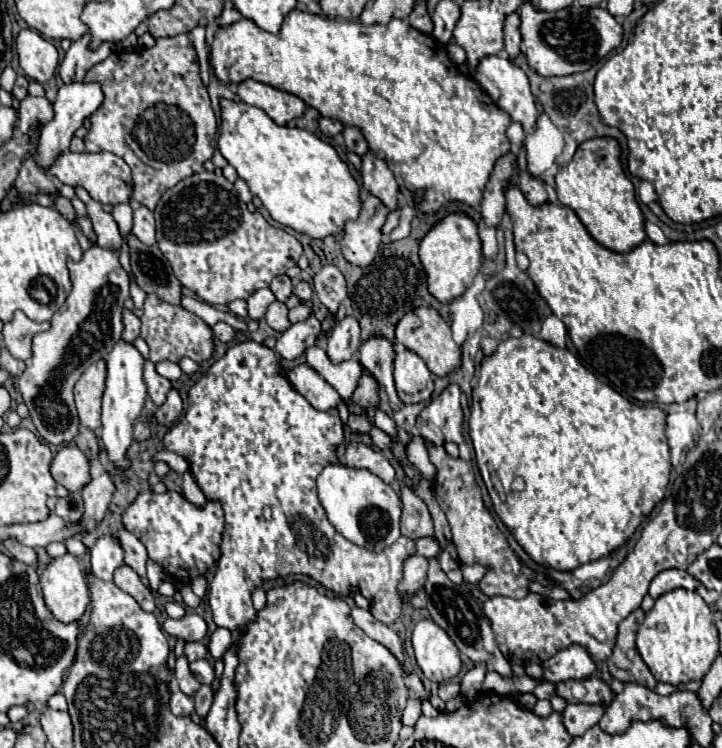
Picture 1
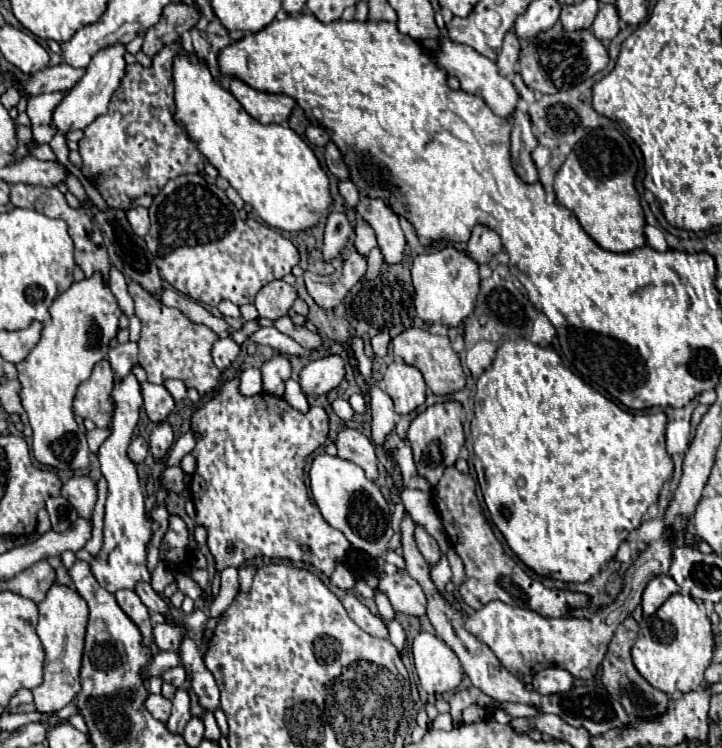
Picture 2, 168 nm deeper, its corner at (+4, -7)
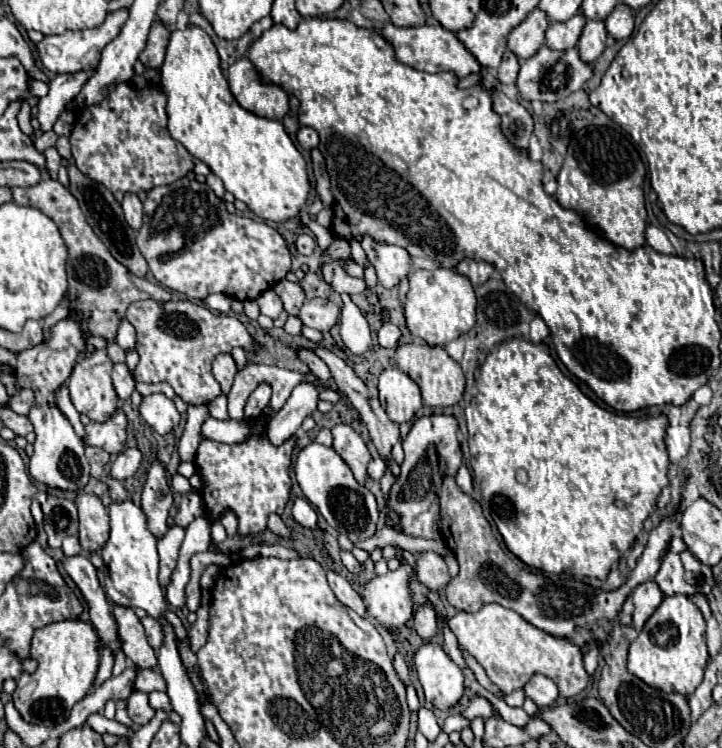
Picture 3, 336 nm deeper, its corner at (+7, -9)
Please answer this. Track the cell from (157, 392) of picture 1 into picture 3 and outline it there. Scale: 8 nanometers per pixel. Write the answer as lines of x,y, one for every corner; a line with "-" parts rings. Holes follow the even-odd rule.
162,393
144,397
144,401
140,405
140,413
142,413
144,421
150,427
154,427
154,431
160,435
170,433
180,423
180,413
176,411
174,403

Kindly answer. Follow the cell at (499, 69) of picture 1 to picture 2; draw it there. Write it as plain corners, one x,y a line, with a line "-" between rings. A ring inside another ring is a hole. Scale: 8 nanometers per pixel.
443,37
443,45
441,45
441,53
433,53
437,65
441,69
445,69
449,75
455,75
461,83
461,89
471,93
471,95
477,95
477,97
483,97
483,101
489,105
489,109
493,113
497,113
499,117
505,117
505,119
511,119
511,115
515,113
515,107
517,107
517,101
519,101
519,93
515,89
515,85
507,79
507,77
501,77
499,71
497,71
497,65
479,55
475,49
471,47
465,47
465,45
457,45
457,43
451,43
447,37

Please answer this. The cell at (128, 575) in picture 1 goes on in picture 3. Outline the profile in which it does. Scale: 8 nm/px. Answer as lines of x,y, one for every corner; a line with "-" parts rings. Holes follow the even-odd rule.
114,607
114,617
118,623
118,637
126,657
142,669
156,669
156,651
148,645
144,627
140,619
134,615
134,611
128,607

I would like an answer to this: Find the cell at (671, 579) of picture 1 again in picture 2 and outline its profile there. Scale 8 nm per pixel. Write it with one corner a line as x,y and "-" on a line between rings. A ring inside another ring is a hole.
655,575
643,591
643,617
653,615
673,593
681,593
681,587
669,575

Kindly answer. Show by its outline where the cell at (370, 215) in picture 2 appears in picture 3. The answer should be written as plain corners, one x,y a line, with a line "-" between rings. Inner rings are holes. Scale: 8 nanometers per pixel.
370,237
362,239
362,249
378,273
378,283
386,289
396,287
410,273
410,255
396,245
380,245

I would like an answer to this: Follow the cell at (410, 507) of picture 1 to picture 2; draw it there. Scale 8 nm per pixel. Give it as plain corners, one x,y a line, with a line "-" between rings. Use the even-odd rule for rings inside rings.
415,525
415,533
413,535
415,535
415,541
417,541
417,547
419,547
421,555
429,561
429,565
435,565
439,561
439,557
441,557
437,541
421,525

